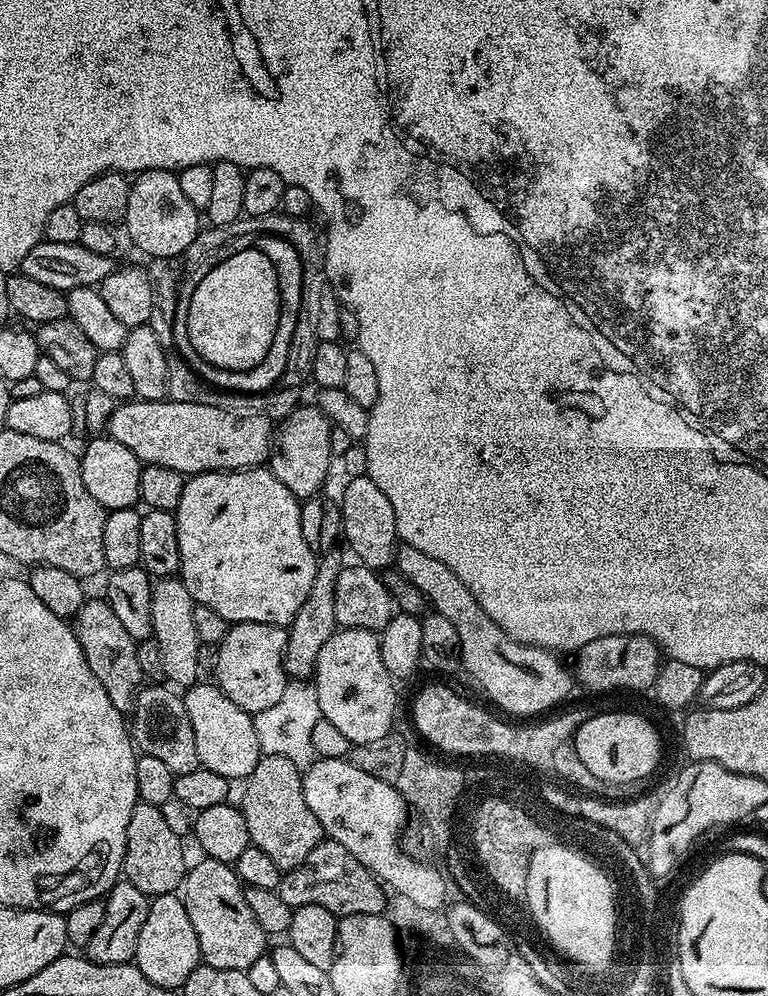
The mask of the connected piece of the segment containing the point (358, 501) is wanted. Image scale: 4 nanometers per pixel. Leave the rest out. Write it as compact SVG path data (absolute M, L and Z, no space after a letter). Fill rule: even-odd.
M367 475L354 477L347 481L344 493L338 496L340 506L340 523L342 536L352 547L352 552L359 563L368 568L384 570L396 558L398 537L396 534L396 519L394 506L390 506L390 498L378 490L378 486Z

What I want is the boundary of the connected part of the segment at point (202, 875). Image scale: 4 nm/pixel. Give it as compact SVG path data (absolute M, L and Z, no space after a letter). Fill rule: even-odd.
M200 858L193 868L191 865L185 871L182 899L186 906L186 914L190 914L190 922L194 925L194 934L198 934L200 959L203 963L214 966L214 970L247 972L250 966L254 966L254 962L258 962L260 956L265 955L266 949L269 947L269 937L262 930L262 926L258 926L258 918L254 918L254 914L250 911L244 890L245 885L241 884L240 877L236 875L235 867L231 864Z

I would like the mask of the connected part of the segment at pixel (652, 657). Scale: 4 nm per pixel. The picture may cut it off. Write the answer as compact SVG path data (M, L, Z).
M603 636L594 638L594 642L586 642L579 652L575 653L576 668L574 664L574 676L580 680L592 692L612 692L615 688L625 688L628 692L640 692L651 689L653 682L658 678L658 672L662 663L660 648L648 636Z

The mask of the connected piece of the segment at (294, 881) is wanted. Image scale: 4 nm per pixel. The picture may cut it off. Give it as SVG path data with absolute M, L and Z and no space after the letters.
M327 838L321 839L320 844L306 854L306 862L281 875L278 891L282 902L289 904L293 910L302 906L326 906L326 910L338 918L379 916L385 911L389 896L385 885L373 876L369 868L362 866L362 862L358 862L346 846Z

